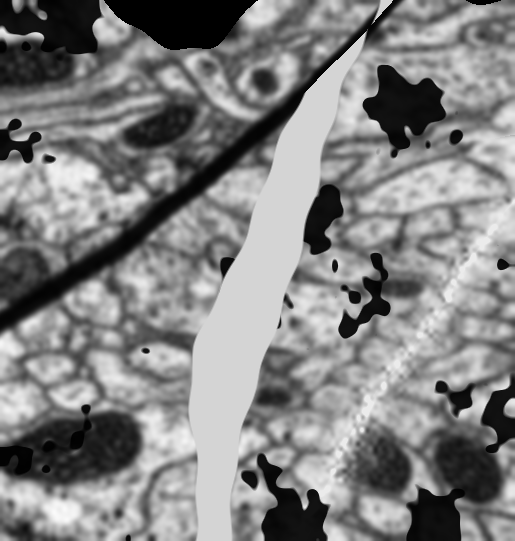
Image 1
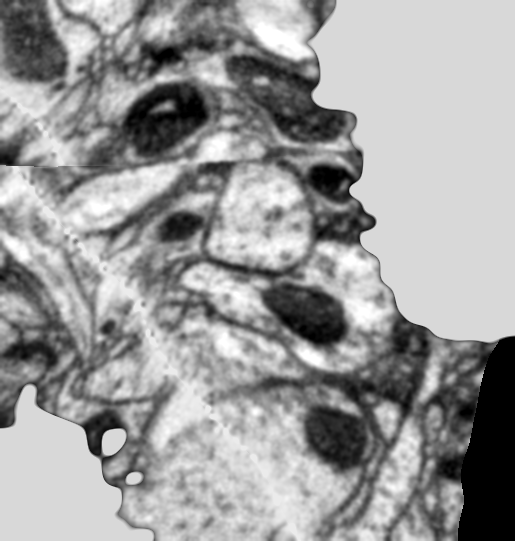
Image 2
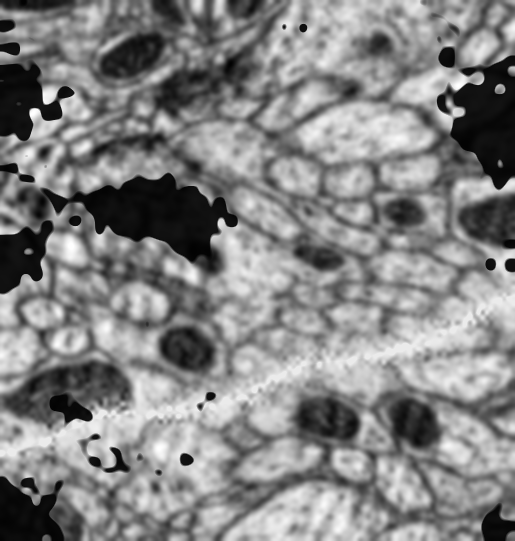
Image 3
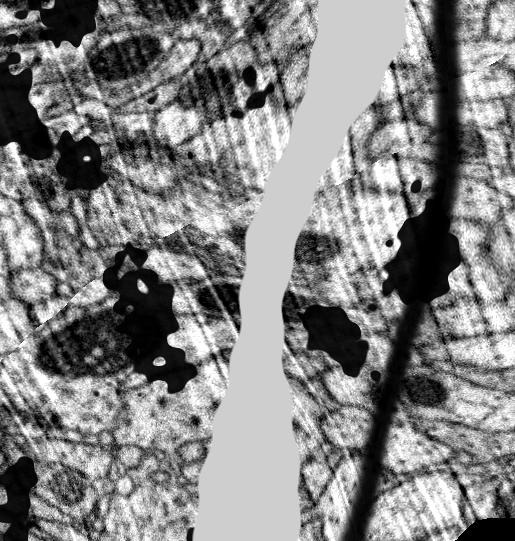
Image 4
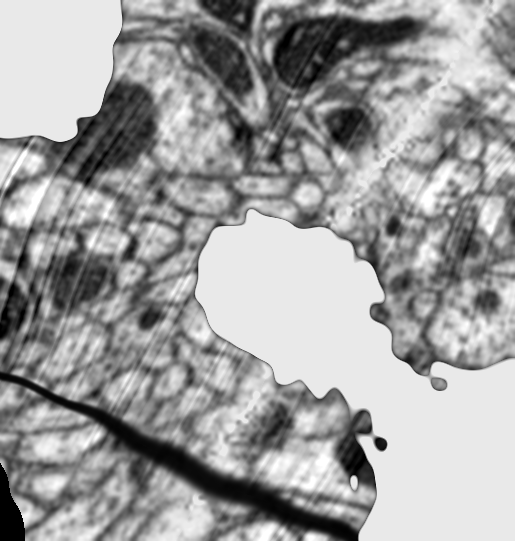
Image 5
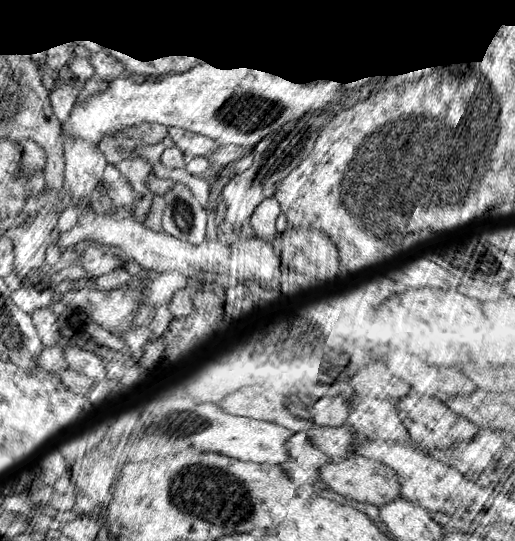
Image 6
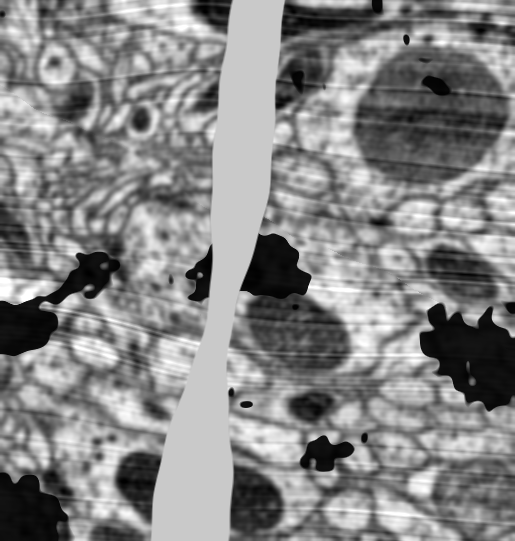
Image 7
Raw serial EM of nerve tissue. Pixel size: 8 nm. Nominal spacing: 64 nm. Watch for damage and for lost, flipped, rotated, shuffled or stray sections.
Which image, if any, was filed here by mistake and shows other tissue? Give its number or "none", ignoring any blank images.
2

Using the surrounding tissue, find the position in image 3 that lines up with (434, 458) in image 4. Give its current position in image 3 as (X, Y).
(425, 507)

